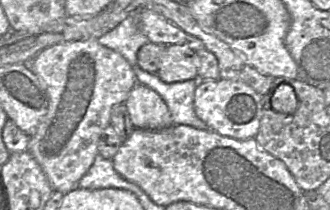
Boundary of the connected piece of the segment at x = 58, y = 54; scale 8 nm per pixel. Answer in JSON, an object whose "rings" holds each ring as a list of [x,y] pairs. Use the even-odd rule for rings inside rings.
{"rings":[[[89,38],[85,41],[68,41],[68,42],[63,42],[63,43],[59,43],[59,44],[55,44],[53,46],[47,47],[45,49],[43,49],[42,51],[40,51],[29,63],[19,63],[19,64],[28,64],[29,69],[39,78],[39,80],[41,81],[46,94],[47,94],[47,98],[48,98],[48,110],[46,115],[42,118],[41,122],[39,123],[37,130],[35,132],[35,134],[33,136],[30,136],[29,139],[29,148],[28,150],[30,151],[30,153],[33,155],[33,157],[35,158],[35,160],[38,162],[38,164],[40,165],[40,167],[42,168],[43,172],[45,173],[51,187],[53,190],[58,191],[62,194],[66,194],[76,188],[78,188],[78,182],[79,180],[84,176],[84,174],[89,170],[89,168],[91,167],[91,165],[94,162],[94,159],[96,157],[98,153],[98,140],[99,137],[102,133],[102,131],[111,123],[111,109],[115,104],[121,104],[121,103],[125,103],[130,91],[134,88],[134,86],[137,84],[137,80],[136,80],[136,75],[134,73],[133,67],[130,65],[130,63],[119,53],[115,52],[114,50],[107,48],[103,45],[101,45],[96,38]]]}

